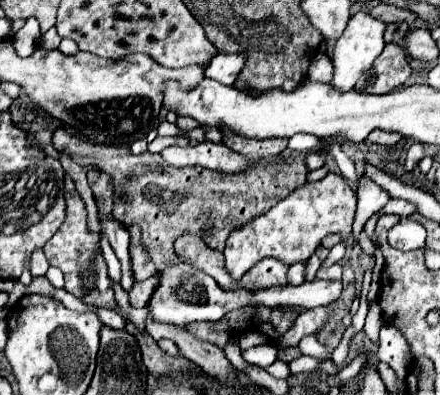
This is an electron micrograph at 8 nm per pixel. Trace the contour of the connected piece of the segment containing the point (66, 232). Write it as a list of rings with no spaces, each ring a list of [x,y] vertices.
[[[65,174],[65,202],[67,202],[67,216],[63,226],[57,230],[57,234],[45,244],[45,256],[49,260],[49,266],[57,266],[65,276],[65,290],[73,294],[75,298],[81,298],[87,304],[95,304],[99,308],[113,310],[117,306],[113,298],[113,284],[107,274],[107,264],[101,256],[99,236],[89,232],[87,228],[87,210],[85,204],[75,188],[75,182],[69,174]]]

